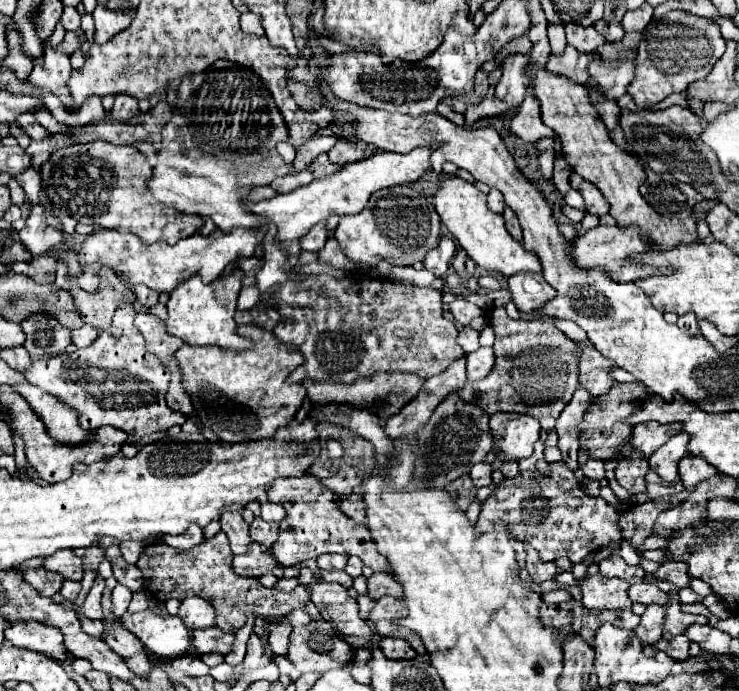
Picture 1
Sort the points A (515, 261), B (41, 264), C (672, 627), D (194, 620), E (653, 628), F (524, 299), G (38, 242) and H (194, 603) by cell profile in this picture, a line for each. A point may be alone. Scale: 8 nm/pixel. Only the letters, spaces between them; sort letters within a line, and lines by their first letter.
A
B
C
D H
E
F
G

